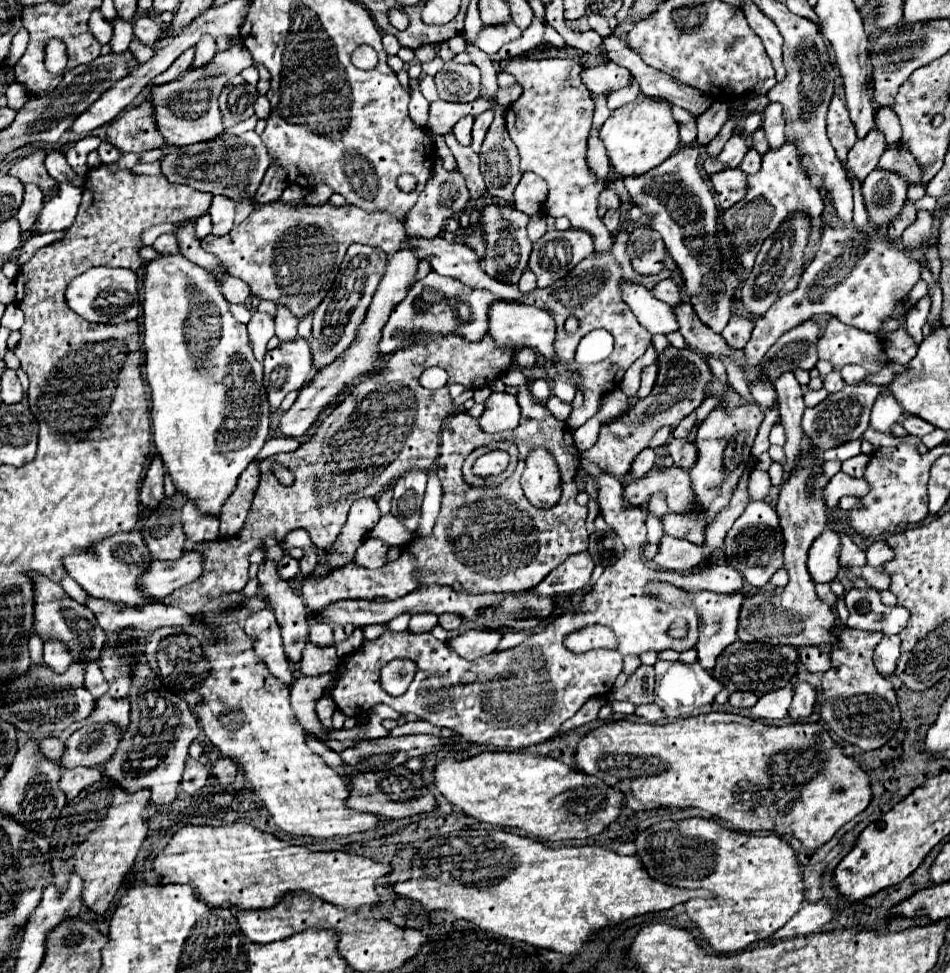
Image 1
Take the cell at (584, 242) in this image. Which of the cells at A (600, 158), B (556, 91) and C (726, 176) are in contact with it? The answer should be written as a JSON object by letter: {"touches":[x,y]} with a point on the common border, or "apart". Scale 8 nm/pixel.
{"A":"apart","B":{"touches":[588,233]},"C":"apart"}

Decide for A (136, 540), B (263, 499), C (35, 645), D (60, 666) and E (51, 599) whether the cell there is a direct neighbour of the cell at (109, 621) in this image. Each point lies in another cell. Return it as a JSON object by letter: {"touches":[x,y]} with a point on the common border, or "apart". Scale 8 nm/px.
{"A":{"touches":[120,603]},"B":{"touches":[179,608]},"C":"apart","D":"apart","E":{"touches":[96,620]}}

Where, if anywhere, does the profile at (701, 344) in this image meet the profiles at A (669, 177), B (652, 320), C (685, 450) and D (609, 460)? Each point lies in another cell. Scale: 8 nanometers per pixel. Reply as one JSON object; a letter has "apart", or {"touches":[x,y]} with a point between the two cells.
{"A":{"touches":[699,317]},"B":{"touches":[675,317]},"C":"apart","D":{"touches":[694,350]}}

